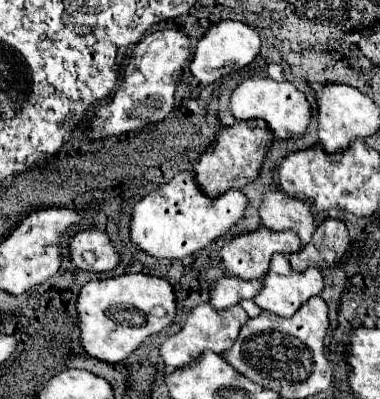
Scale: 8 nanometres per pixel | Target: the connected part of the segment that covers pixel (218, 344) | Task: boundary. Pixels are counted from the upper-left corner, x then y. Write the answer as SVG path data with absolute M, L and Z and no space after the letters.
M209 302L205 304L199 304L197 308L193 308L187 316L187 322L185 326L175 334L171 336L169 340L165 340L161 344L161 358L165 360L165 366L167 370L171 368L183 368L183 366L191 366L191 362L199 362L203 350L211 350L215 354L225 354L233 344L235 344L235 338L241 330L241 326L245 326L249 320L247 312L237 304L237 306L231 306L227 310L215 310Z

